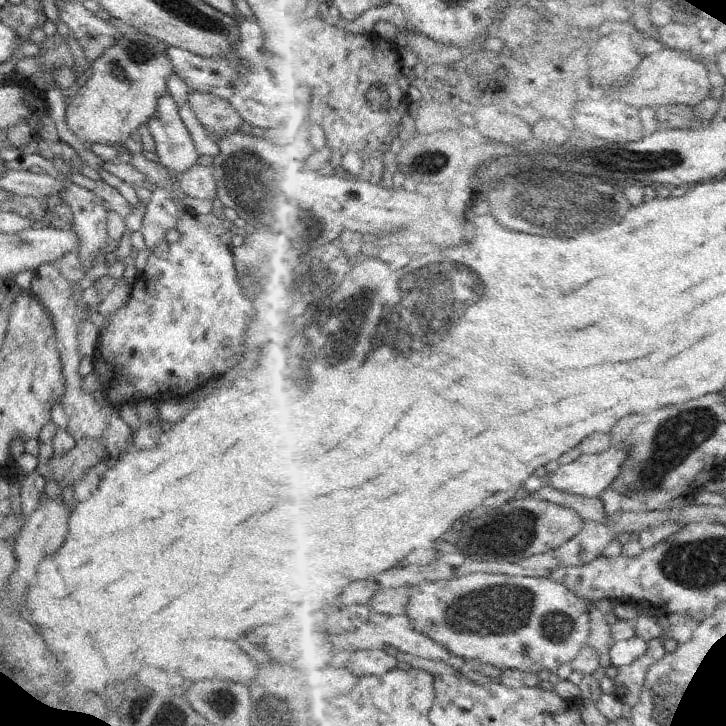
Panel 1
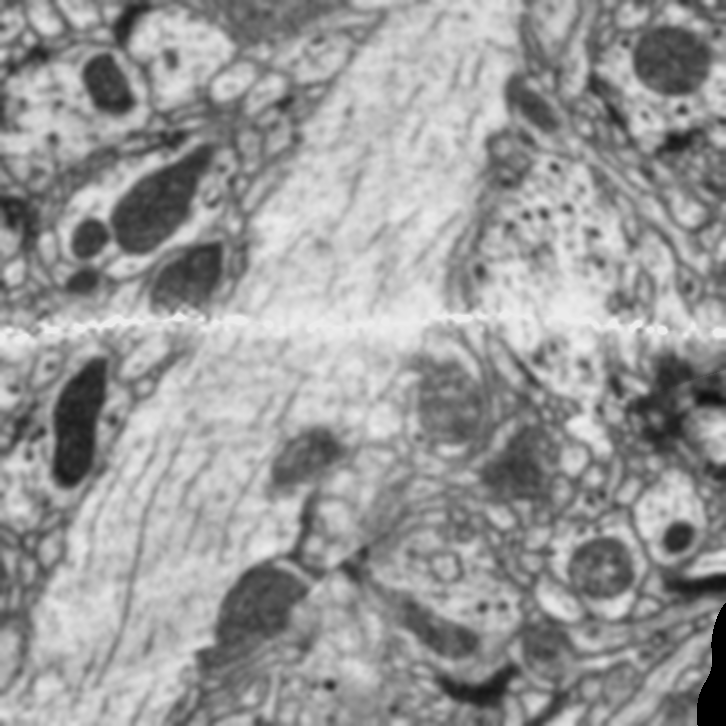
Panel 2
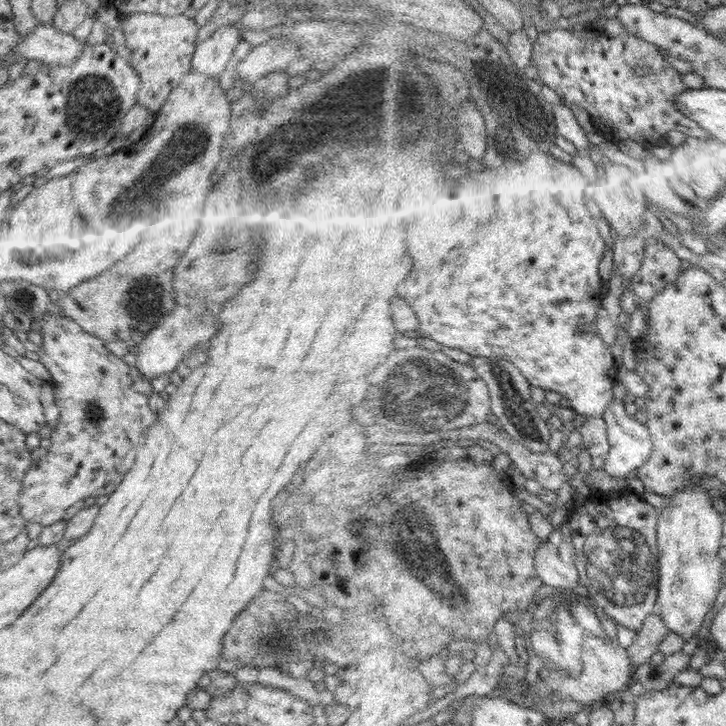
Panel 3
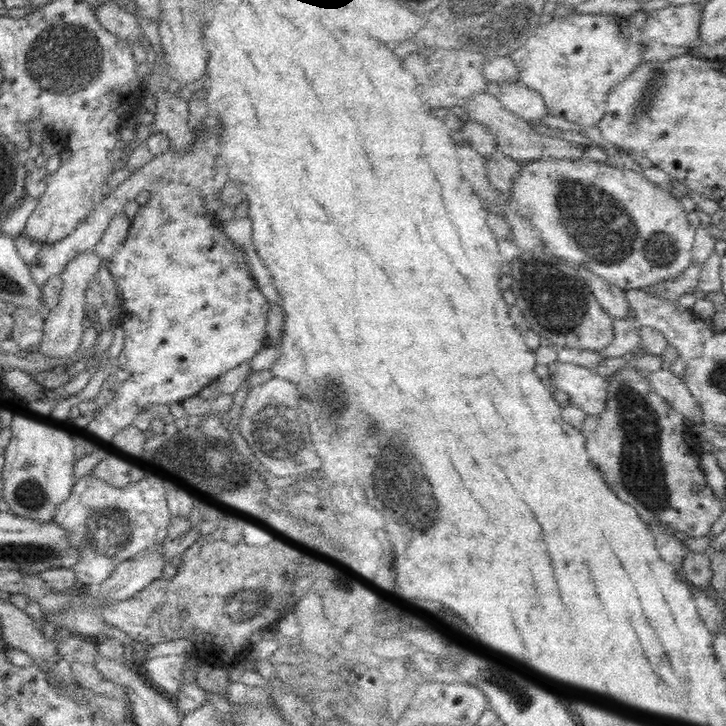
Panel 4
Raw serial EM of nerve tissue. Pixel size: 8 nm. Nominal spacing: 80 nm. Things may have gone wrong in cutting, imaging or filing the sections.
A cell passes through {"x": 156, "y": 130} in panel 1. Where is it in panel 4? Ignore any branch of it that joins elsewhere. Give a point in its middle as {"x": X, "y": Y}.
{"x": 190, "y": 311}

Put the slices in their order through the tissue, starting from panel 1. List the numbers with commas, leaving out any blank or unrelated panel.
1, 4, 2, 3

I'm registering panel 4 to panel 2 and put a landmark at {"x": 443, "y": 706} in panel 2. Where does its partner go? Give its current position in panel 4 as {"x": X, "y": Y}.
{"x": 251, "y": 670}

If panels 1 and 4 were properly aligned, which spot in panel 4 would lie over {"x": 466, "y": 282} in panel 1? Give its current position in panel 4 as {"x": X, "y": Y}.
{"x": 425, "y": 515}

